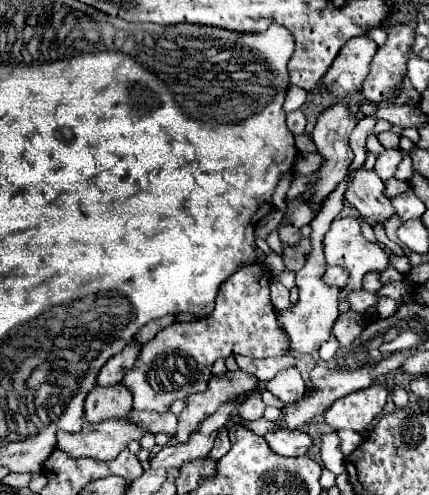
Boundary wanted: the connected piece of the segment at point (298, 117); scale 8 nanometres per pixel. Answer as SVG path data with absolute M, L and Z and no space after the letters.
M300 109L288 113L286 115L286 125L288 125L292 135L302 135L304 129L306 129L306 117L304 117L304 113Z

